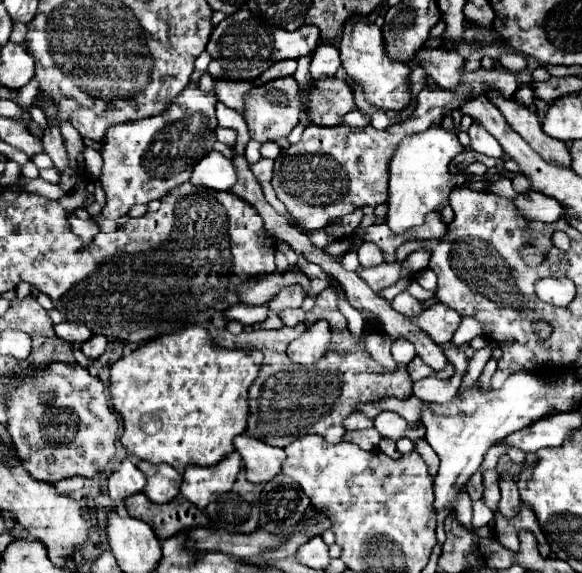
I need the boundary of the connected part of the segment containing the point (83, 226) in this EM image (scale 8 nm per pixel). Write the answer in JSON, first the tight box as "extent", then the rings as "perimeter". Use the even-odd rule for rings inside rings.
{"extent":[68,214,100,244],"perimeter":[[[68,214],[68,221],[72,232],[80,236],[85,244],[90,243],[92,238],[100,231],[96,223],[84,221],[75,214]]]}

